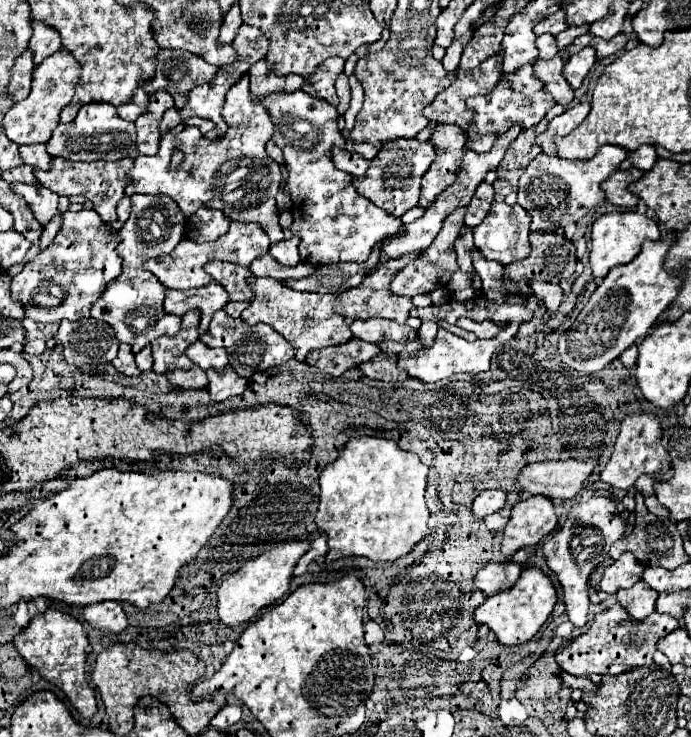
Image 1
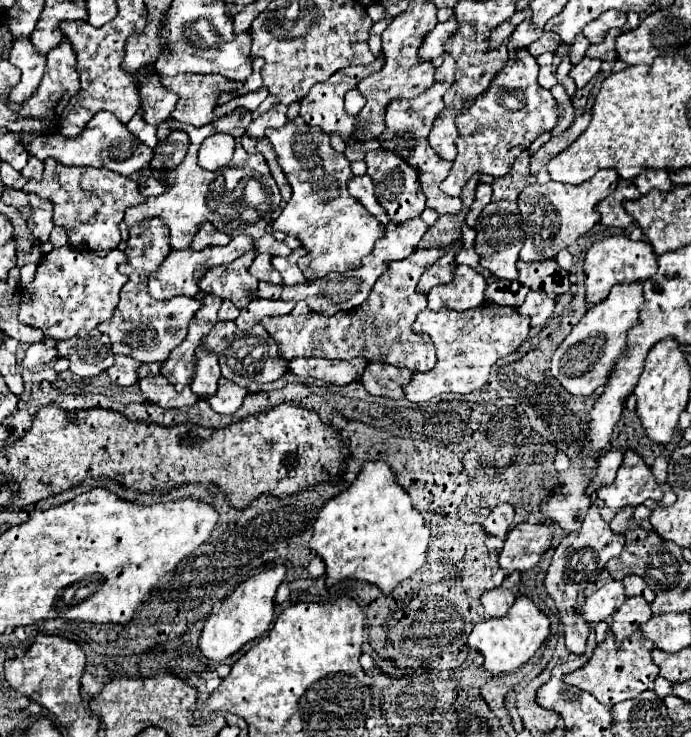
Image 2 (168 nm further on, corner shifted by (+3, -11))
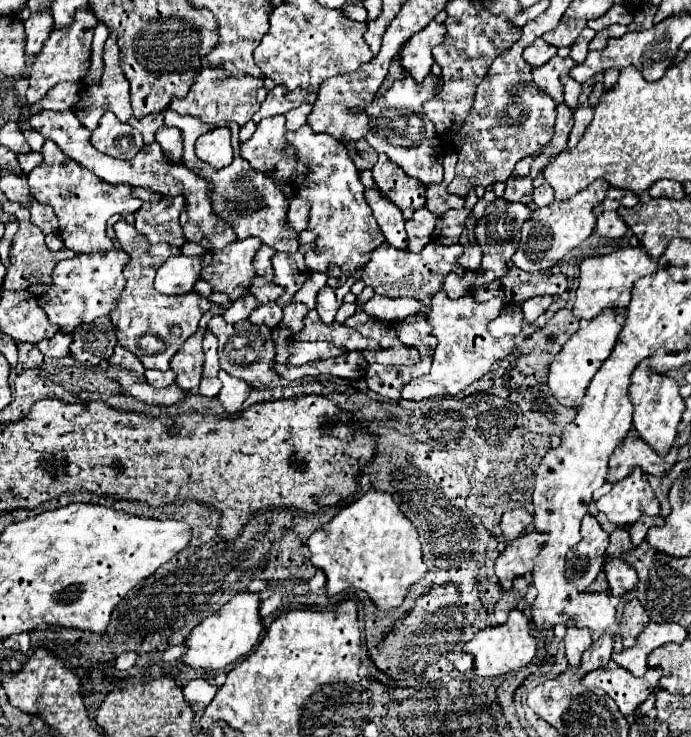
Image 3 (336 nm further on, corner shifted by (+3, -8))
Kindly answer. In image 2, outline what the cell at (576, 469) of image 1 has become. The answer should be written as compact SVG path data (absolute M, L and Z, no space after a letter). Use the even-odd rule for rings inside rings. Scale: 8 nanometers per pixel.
M618 449L606 451L604 455L600 455L596 465L598 465L596 475L590 477L590 473L588 473L588 491L586 491L586 495L592 495L598 487L608 485L608 483L614 481L616 471L622 465L622 451L618 451Z

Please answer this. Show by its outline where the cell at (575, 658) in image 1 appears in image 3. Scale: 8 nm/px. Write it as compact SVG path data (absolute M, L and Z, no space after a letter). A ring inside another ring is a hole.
M610 660L606 666L588 672L582 678L582 684L586 688L602 688L618 704L620 712L630 716L658 688L660 676L660 670L650 668L642 678L636 678L628 670L620 668L614 660Z

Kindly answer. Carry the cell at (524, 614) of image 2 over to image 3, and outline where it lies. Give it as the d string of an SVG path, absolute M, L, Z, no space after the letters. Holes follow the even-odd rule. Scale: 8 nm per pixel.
M512 610L506 624L476 632L476 636L464 646L464 652L474 656L476 676L494 678L494 676L504 676L508 672L520 670L522 666L528 666L536 654L536 648L538 648L538 640L532 636L530 620L520 610Z

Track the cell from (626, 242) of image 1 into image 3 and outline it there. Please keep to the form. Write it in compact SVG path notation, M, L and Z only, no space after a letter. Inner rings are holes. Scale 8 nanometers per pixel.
M642 246L636 248L620 248L608 256L596 256L596 258L586 258L580 264L580 286L576 290L576 302L572 308L572 314L578 320L592 320L596 318L602 310L610 308L618 314L624 314L630 302L630 292L632 286L638 278L654 274L658 268L658 262L650 258Z

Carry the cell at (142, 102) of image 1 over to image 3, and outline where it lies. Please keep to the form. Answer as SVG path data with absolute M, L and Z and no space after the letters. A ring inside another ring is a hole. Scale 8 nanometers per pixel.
M148 114L142 120L130 118L128 124L136 130L140 130L140 134L144 136L144 144L152 144L154 142L154 134L164 126L164 114Z

